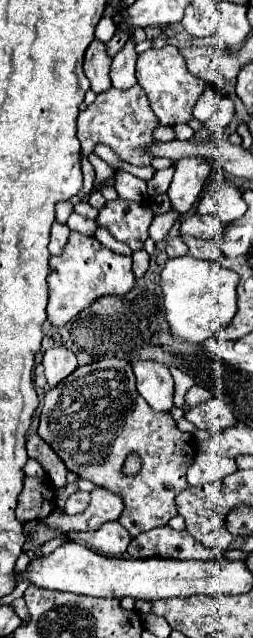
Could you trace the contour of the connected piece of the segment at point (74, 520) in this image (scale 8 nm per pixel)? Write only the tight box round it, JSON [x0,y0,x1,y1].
[43,489,125,533]

